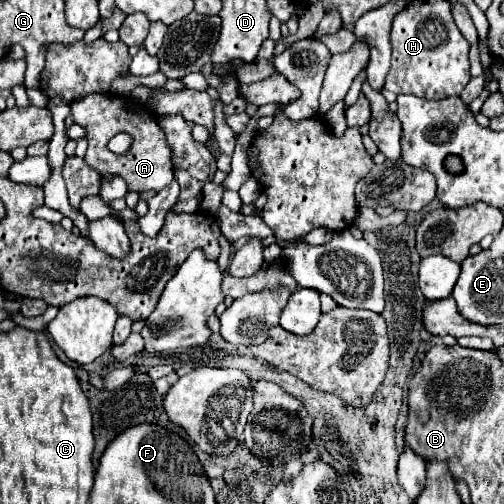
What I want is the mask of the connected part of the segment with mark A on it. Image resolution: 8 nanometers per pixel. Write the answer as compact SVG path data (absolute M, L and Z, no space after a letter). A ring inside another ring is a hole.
M89 94L81 100L75 100L71 104L71 114L77 124L81 124L87 130L87 154L85 162L95 168L101 176L121 176L129 190L145 192L145 190L163 190L173 180L171 160L169 160L169 146L165 144L165 134L161 128L157 128L155 116L145 108L145 104L117 96L117 94ZM127 132L133 138L131 150L123 156L113 154L107 148L107 142L113 138L113 134Z

